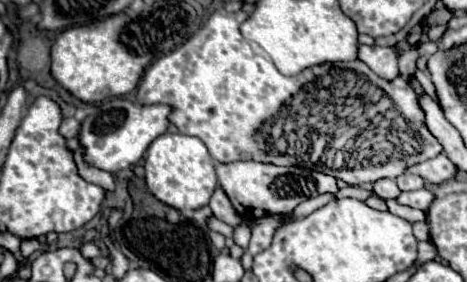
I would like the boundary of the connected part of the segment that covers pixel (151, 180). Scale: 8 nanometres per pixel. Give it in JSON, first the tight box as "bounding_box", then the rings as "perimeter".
{"bounding_box":[146,133,218,211],"perimeter":[[[164,133],[156,137],[146,151],[146,185],[148,191],[162,203],[178,211],[194,211],[208,205],[218,181],[212,165],[212,157],[206,145],[192,135]]]}

